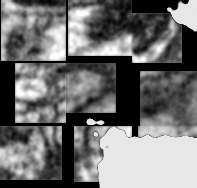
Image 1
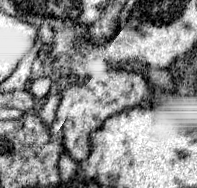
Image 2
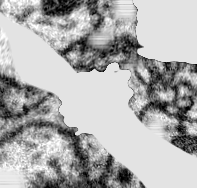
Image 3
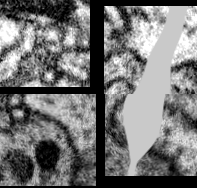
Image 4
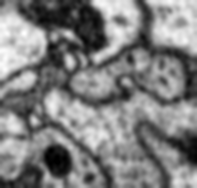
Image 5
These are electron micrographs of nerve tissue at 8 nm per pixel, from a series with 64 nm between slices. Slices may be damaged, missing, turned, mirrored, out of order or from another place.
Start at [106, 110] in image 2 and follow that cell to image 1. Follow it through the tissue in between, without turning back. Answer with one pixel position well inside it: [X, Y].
[66, 91]

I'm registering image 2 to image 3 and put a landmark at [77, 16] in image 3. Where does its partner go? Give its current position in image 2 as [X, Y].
[144, 24]

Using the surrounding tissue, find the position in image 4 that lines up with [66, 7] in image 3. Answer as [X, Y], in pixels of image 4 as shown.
[130, 17]

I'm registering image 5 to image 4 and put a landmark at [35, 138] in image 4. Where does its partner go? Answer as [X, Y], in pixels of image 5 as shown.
[46, 143]

